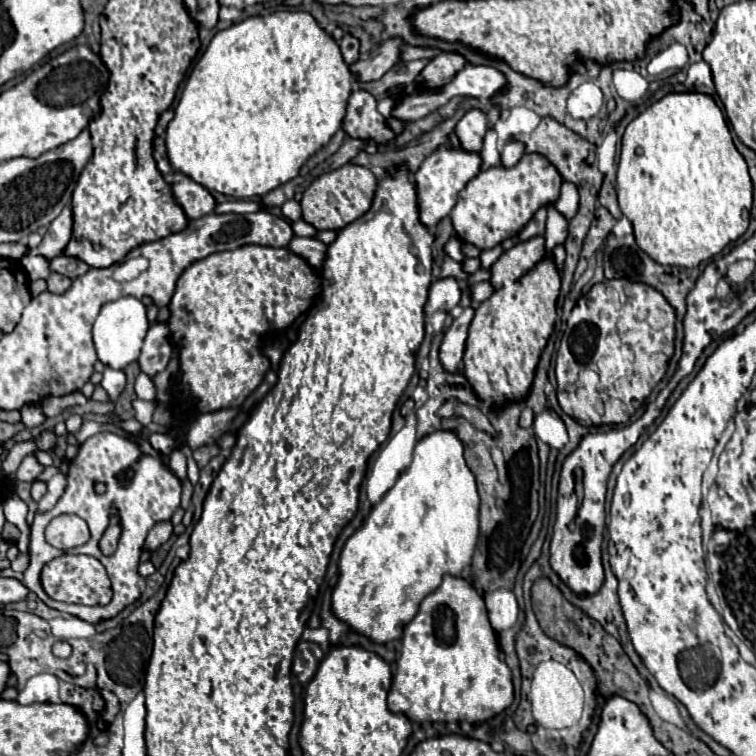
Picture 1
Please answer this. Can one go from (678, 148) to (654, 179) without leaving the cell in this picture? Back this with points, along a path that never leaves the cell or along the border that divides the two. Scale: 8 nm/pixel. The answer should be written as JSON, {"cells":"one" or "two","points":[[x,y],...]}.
{"cells":"one","points":[[667,167]]}

